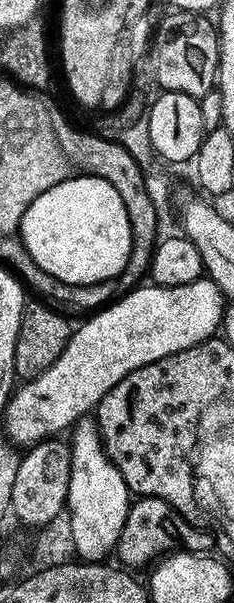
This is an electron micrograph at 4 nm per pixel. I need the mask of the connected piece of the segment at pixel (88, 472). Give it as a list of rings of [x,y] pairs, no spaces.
[[[95,418],[79,419],[71,428],[70,446],[70,485],[68,486],[68,502],[66,512],[73,529],[75,554],[84,561],[104,561],[113,554],[122,525],[126,525],[130,492],[126,481],[122,481],[122,473],[112,463],[111,456],[104,451],[104,438]]]

